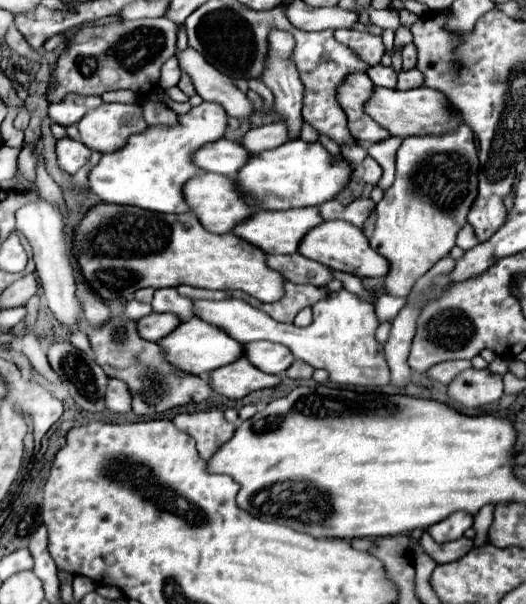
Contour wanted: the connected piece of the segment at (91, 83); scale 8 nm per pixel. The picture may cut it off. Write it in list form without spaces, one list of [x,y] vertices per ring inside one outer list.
[[[167,17],[159,19],[117,19],[101,27],[81,27],[67,37],[67,47],[61,51],[51,75],[55,81],[47,87],[45,99],[49,103],[61,101],[67,93],[79,95],[103,95],[105,91],[131,89],[147,95],[157,87],[161,65],[175,55],[177,23]]]

